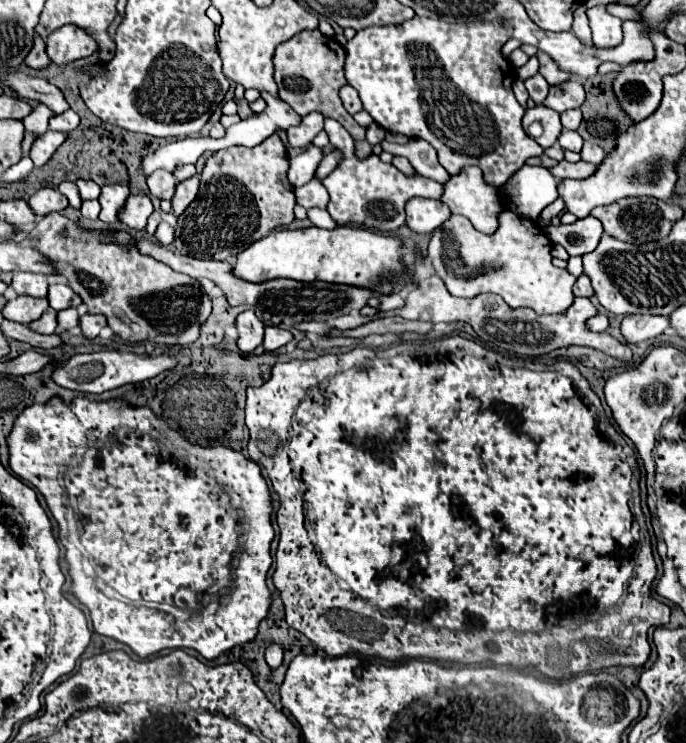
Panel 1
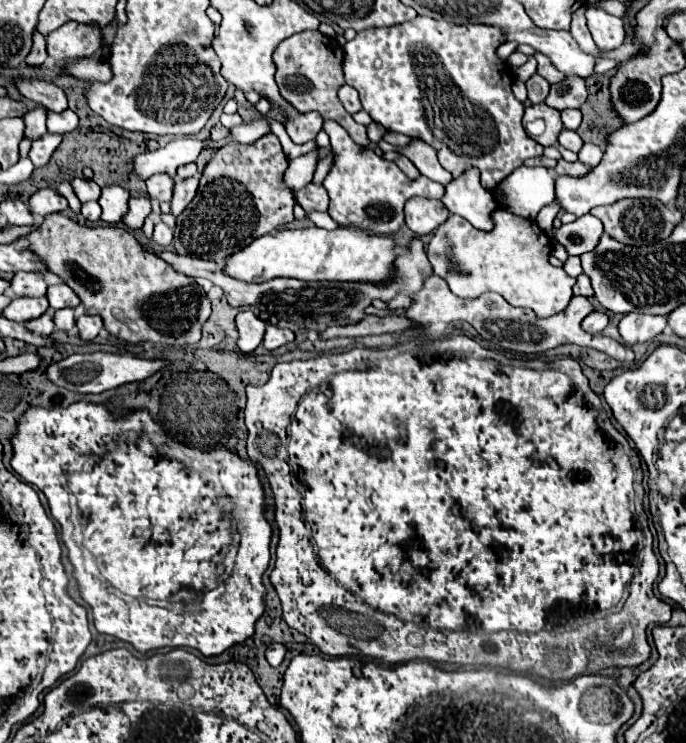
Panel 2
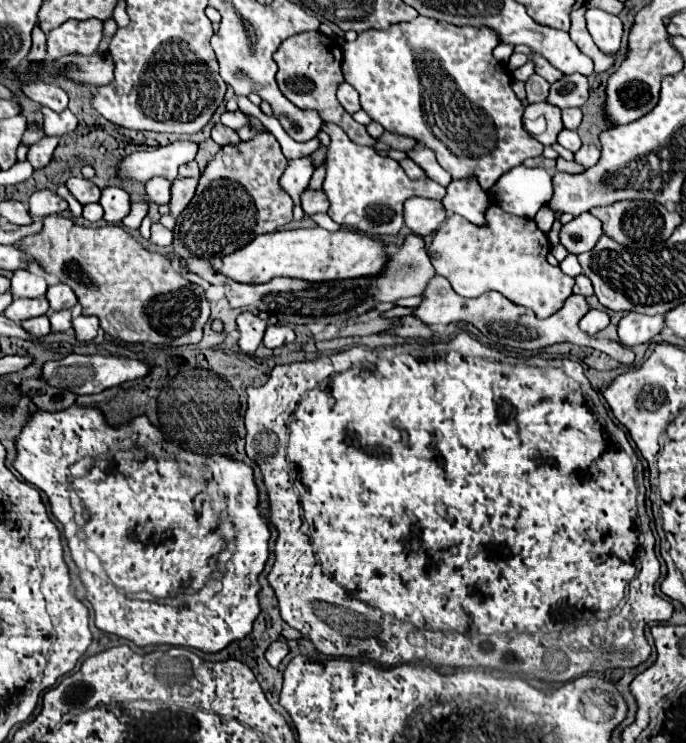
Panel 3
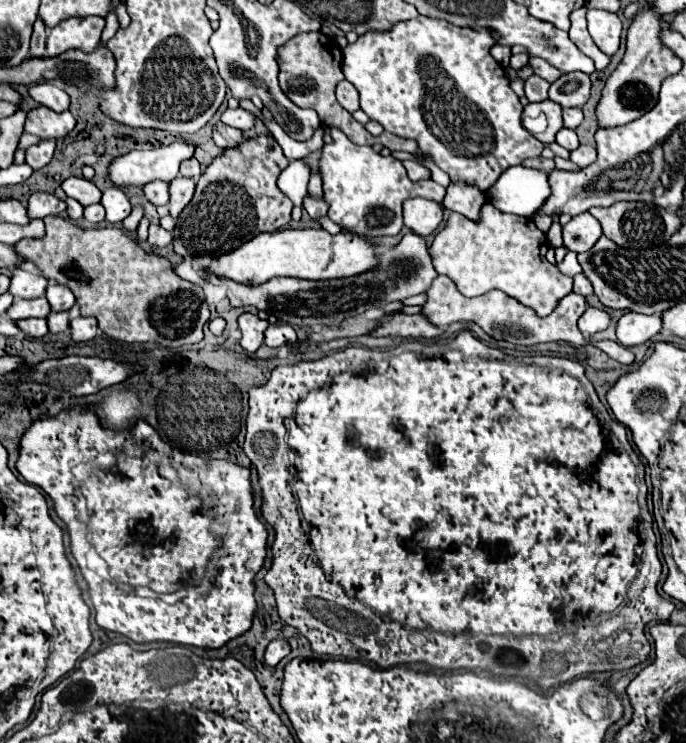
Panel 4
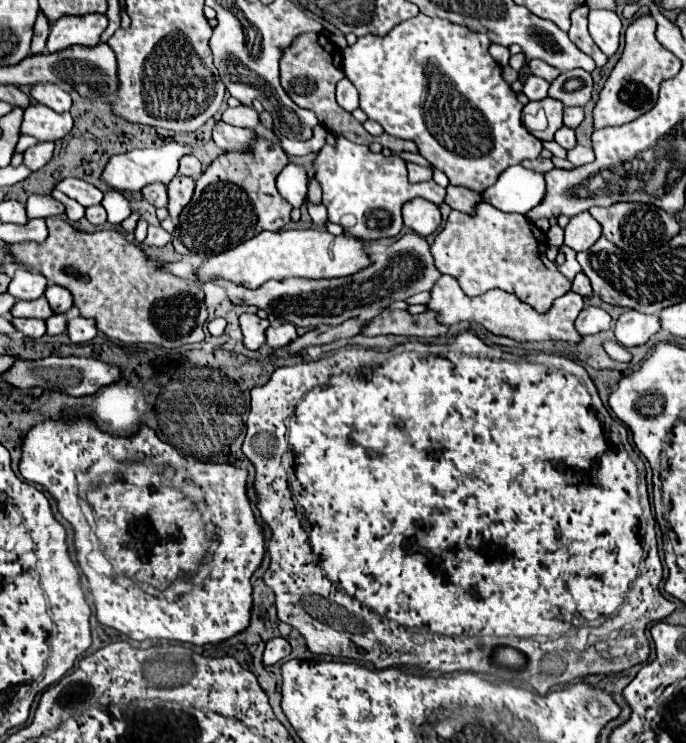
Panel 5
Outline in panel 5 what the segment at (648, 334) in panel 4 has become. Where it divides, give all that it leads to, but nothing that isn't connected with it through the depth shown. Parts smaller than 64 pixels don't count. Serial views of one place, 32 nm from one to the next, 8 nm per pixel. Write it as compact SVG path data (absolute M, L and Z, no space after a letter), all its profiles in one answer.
M636 310L624 312L616 320L616 326L614 326L616 340L620 344L624 344L626 348L646 344L650 340L650 336L654 336L658 330L660 330L658 316L648 316L648 314L636 312Z

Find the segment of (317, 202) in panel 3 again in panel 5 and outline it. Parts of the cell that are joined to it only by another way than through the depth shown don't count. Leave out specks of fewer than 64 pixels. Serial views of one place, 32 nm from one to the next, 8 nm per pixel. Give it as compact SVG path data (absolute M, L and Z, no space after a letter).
M308 204L308 212L310 212L310 218L312 218L312 222L314 222L318 228L326 228L328 216L326 216L326 208L324 208L324 204L318 204L318 206L312 206L312 204Z

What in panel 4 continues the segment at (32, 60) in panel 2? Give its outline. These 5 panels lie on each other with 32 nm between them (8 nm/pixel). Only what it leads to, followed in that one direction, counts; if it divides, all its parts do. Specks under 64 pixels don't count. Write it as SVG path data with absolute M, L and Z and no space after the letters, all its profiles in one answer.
M38 18L34 24L34 34L32 34L32 44L30 44L30 58L42 58L46 56L46 26Z

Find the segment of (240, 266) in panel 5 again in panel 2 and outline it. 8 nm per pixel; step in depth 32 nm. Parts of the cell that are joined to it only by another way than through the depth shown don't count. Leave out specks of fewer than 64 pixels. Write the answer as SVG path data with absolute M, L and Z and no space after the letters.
M304 228L304 230L278 230L274 234L266 234L256 238L252 244L242 248L240 252L232 254L224 262L224 272L236 280L242 282L268 282L272 278L296 278L304 282L316 282L316 280L328 280L328 282L382 282L392 274L392 262L394 262L394 242L386 236L374 236L364 230L356 228L336 228L332 232L322 228Z

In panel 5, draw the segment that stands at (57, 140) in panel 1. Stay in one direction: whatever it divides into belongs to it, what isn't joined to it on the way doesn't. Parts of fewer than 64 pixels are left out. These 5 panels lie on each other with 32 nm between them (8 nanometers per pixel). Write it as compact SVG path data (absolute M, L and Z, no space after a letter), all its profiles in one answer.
M40 142L36 146L30 146L24 152L24 166L30 170L40 170L50 158L52 158L54 142Z

